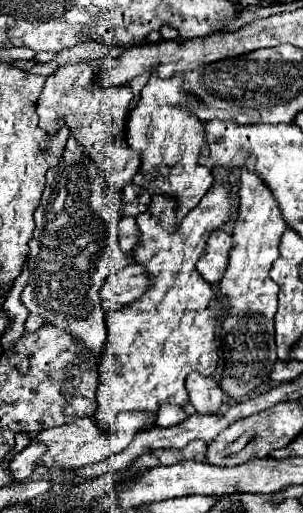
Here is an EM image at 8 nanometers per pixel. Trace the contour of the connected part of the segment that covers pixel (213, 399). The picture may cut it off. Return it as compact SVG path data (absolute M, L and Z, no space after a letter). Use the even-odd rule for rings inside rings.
M191 373L187 377L187 393L191 405L201 415L213 415L223 405L223 393L213 377L201 377L199 373Z

